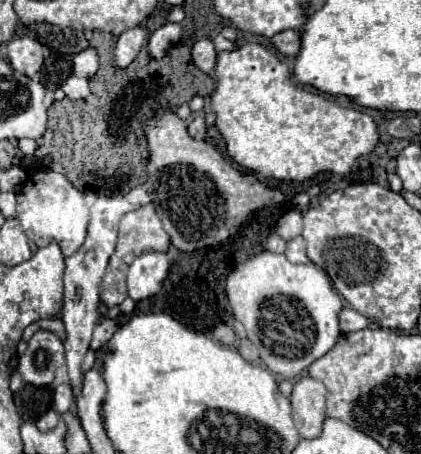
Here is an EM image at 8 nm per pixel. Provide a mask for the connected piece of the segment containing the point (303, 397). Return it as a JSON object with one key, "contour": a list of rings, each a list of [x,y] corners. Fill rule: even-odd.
{"contour":[[[310,376],[300,378],[292,392],[292,416],[302,438],[320,436],[326,418],[326,386]]]}

